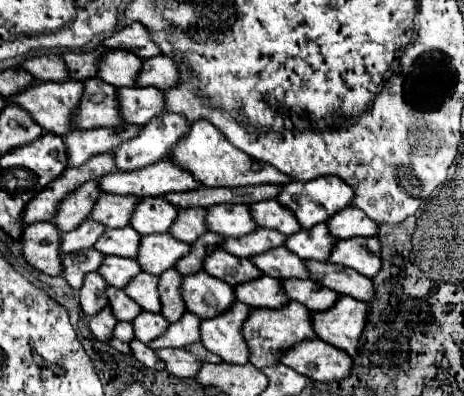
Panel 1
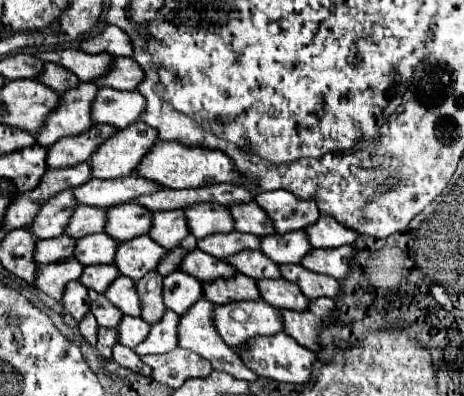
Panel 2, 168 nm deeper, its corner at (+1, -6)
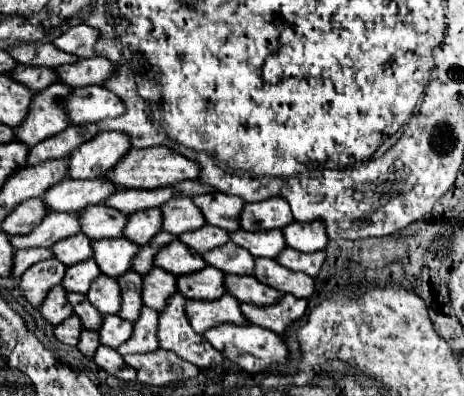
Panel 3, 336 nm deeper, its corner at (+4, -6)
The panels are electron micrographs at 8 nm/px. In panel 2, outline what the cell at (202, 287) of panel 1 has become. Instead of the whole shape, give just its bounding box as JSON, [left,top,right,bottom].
[164,270,202,314]

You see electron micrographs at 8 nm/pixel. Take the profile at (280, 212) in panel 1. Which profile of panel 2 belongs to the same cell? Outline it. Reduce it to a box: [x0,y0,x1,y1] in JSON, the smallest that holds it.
[230,200,274,236]

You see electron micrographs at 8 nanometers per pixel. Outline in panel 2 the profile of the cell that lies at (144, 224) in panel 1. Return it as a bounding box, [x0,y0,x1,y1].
[108,204,152,242]

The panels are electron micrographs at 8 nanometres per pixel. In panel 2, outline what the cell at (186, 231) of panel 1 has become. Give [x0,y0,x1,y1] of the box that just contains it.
[152,210,188,250]

